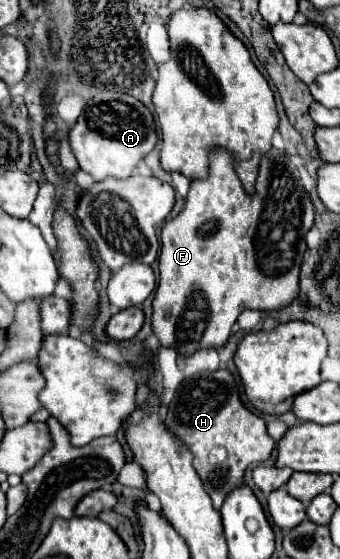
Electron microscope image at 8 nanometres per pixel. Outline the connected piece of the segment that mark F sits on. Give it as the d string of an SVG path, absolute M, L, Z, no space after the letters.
M275 148L269 150L269 154L265 154L261 158L261 166L259 166L259 178L257 178L257 192L255 196L249 196L245 194L243 186L241 186L241 180L237 178L235 170L233 170L233 162L231 162L231 156L227 152L213 152L211 156L211 164L209 164L209 176L205 180L195 180L191 182L191 188L189 188L189 196L187 196L187 202L185 202L185 208L183 212L165 222L163 230L161 230L161 254L159 254L159 286L157 286L157 292L155 292L155 300L153 300L153 334L157 336L159 344L163 348L173 348L177 350L181 356L191 356L195 354L197 350L203 350L203 348L219 348L223 346L227 340L229 340L229 334L231 334L231 326L237 322L239 314L243 310L279 310L279 308L285 308L289 306L297 294L299 294L299 266L301 266L301 260L303 260L303 254L307 250L307 244L305 244L305 234L307 230L313 226L313 204L311 200L307 198L307 194L301 194L295 190L295 176L289 172L287 168L289 164L289 156L287 154L281 154L277 152Z

